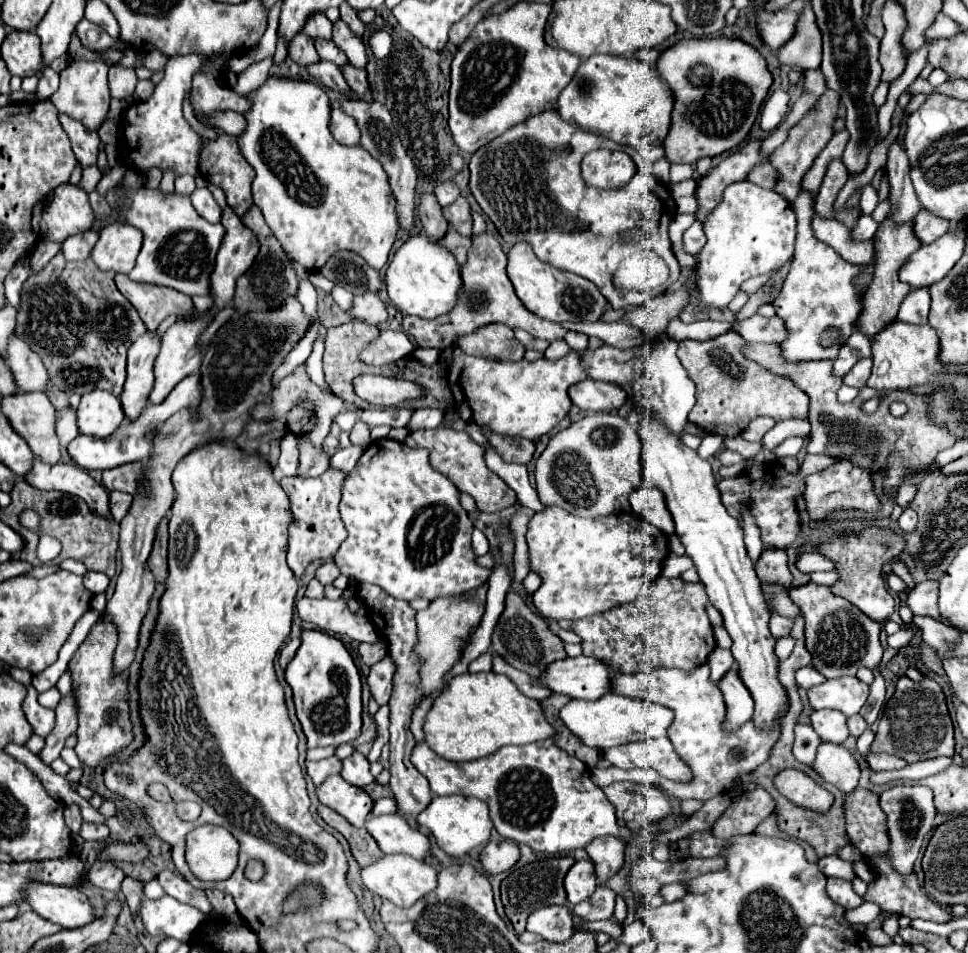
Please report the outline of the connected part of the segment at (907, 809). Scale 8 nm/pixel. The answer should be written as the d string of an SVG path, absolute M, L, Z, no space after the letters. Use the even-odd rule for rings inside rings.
M894 785L880 795L880 807L888 815L888 833L892 841L890 859L894 859L894 867L898 867L898 871L910 873L920 853L924 835L934 829L936 807L932 803L932 791L922 785Z

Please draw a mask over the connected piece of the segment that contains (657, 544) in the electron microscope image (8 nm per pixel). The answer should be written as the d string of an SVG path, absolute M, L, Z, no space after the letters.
M546 507L530 519L526 541L530 571L542 579L532 601L544 617L556 621L584 619L632 603L646 581L646 563L648 583L652 583L662 571L662 559L668 555L668 537L634 513L582 519L562 507Z

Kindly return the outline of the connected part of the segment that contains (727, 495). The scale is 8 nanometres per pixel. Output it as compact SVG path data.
M808 455L805 457L796 475L788 473L778 461L764 461L764 463L752 463L734 477L724 478L720 481L720 497L726 511L742 523L742 505L748 505L748 513L756 519L756 525L762 533L762 543L768 549L786 549L790 543L796 541L800 533L800 519L796 509L796 497L804 493L806 487L806 475L818 473L826 467L836 463L836 459L830 459L828 455Z

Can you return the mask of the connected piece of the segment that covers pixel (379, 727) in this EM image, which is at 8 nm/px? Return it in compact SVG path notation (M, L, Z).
M388 705L380 707L374 719L376 719L376 733L388 733L388 725L390 725L390 721L388 721Z

